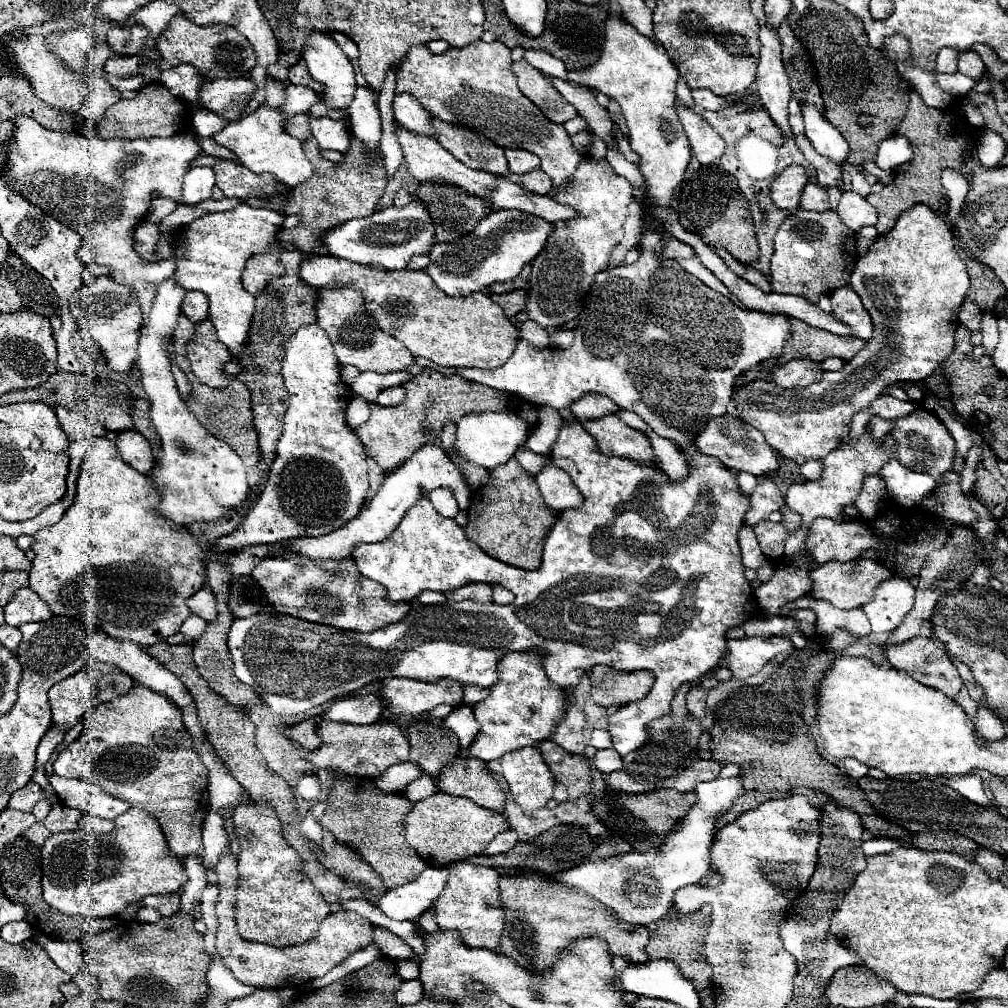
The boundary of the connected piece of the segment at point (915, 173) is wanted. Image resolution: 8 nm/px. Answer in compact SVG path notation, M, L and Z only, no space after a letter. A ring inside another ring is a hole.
M911 91L911 101L907 107L907 115L899 125L899 135L903 135L911 149L913 149L913 159L909 163L899 165L893 171L895 183L889 187L883 187L881 193L873 193L867 197L867 201L879 211L879 223L875 225L877 231L883 235L887 231L893 229L895 221L899 219L899 215L903 211L907 211L909 207L917 205L917 203L925 203L931 209L941 209L941 201L945 197L945 189L941 185L941 171L943 169L953 169L965 175L965 151L967 151L967 143L973 141L975 133L979 129L973 129L973 125L967 123L965 113L963 113L963 97L957 97L949 107L945 109L935 109L925 105L925 101L921 99L921 95L917 91ZM943 123L951 125L951 131L947 135L939 133L939 127Z

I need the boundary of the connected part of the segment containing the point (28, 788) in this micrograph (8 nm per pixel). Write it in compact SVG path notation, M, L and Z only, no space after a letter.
M29 781L23 789L19 789L19 791L15 791L15 793L11 795L9 807L11 807L11 809L19 809L19 811L31 811L31 809L35 807L35 803L41 801L41 799L47 799L47 801L53 805L53 793L47 791L47 789L43 789L43 787L37 785L37 783Z

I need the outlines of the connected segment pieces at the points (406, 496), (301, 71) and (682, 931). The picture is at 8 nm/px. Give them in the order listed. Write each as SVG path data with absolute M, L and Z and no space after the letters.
M441 441L427 443L405 465L397 467L395 471L391 471L385 477L385 481L383 481L381 489L377 491L377 495L361 509L361 513L355 519L345 523L345 527L339 527L337 531L333 531L329 535L321 535L321 537L301 537L301 539L287 541L287 543L281 545L279 553L267 555L267 557L281 557L281 555L291 555L291 553L299 553L299 555L305 555L305 557L315 559L315 561L351 557L353 549L359 543L379 543L379 541L387 539L397 529L397 525L401 523L401 519L407 513L407 509L411 509L421 499L423 493L431 493L437 487L451 489L461 511L465 511L469 507L471 489L467 487L463 475L457 471L457 467L451 463L451 459L443 453Z
M299 59L299 61L295 63L295 67L293 67L293 69L289 69L289 83L311 87L311 89L313 89L313 91L317 91L317 93L321 93L321 91L325 89L325 87L321 87L321 83L317 83L317 81L309 75L309 71L307 71L307 67L305 67L305 61L303 61L303 59Z
M675 907L669 909L669 913L665 915L665 919L649 925L649 945L647 945L647 953L649 953L649 959L667 959L667 961L673 961L681 975L685 979L689 979L693 983L693 987L697 991L705 989L705 987L711 987L711 979L713 979L713 973L711 973L711 967L705 959L705 935L707 935L707 929L709 929L709 911L707 909L699 909L699 911L693 911L685 917L677 917L677 911Z

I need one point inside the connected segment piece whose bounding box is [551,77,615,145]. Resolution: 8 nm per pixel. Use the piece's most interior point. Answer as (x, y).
(583, 99)

